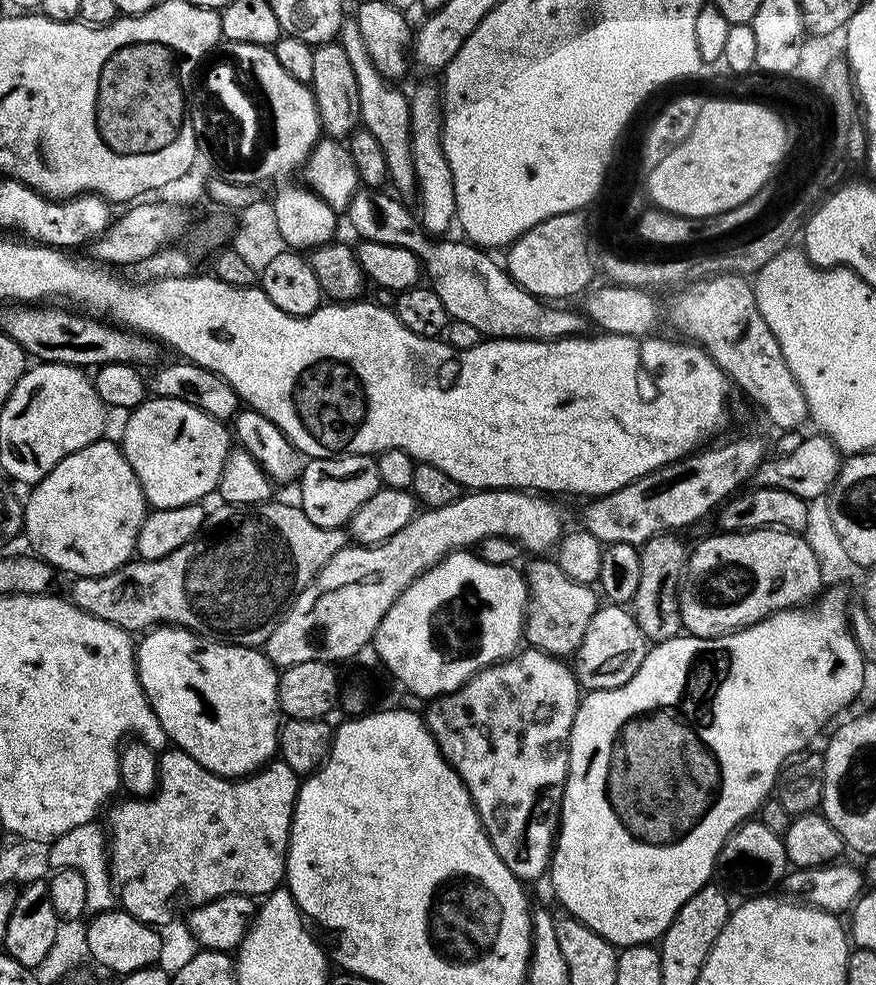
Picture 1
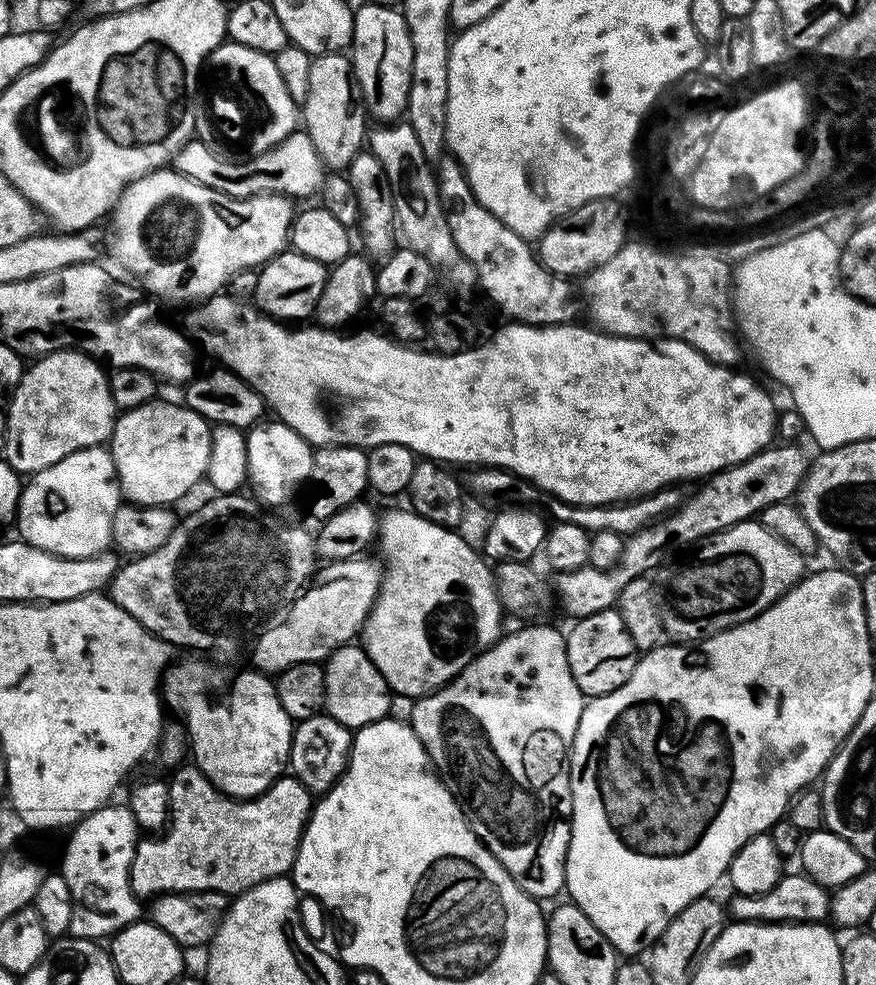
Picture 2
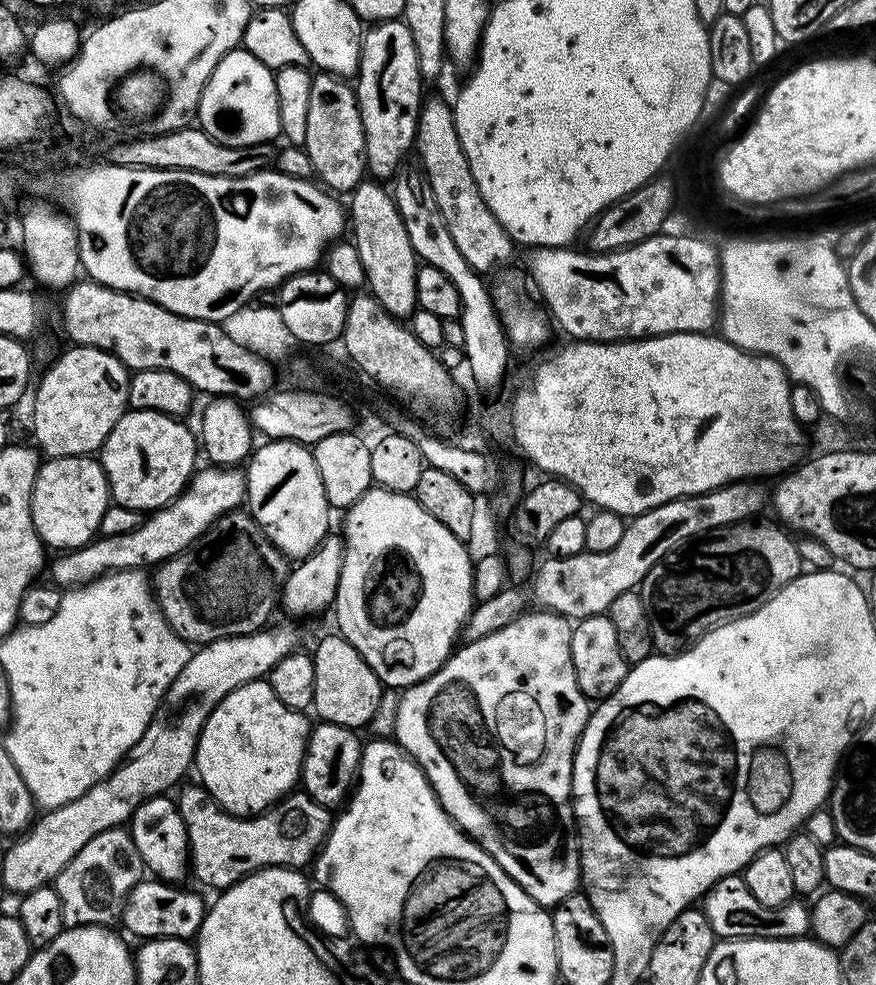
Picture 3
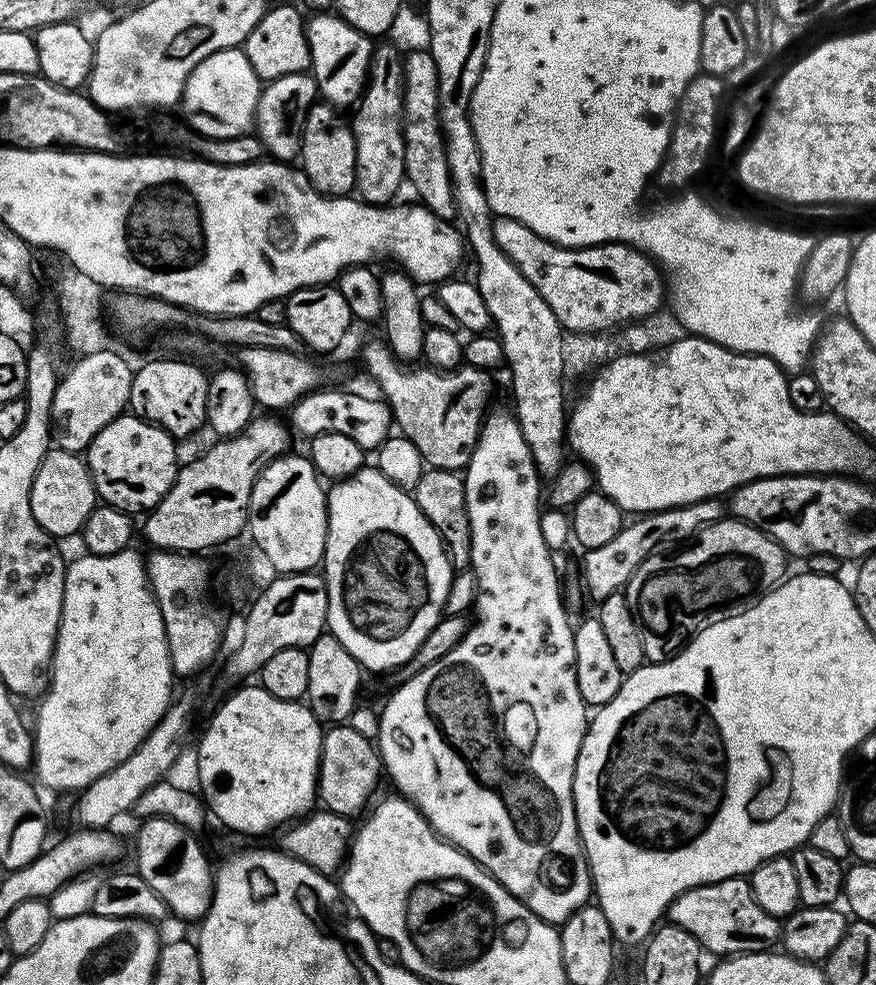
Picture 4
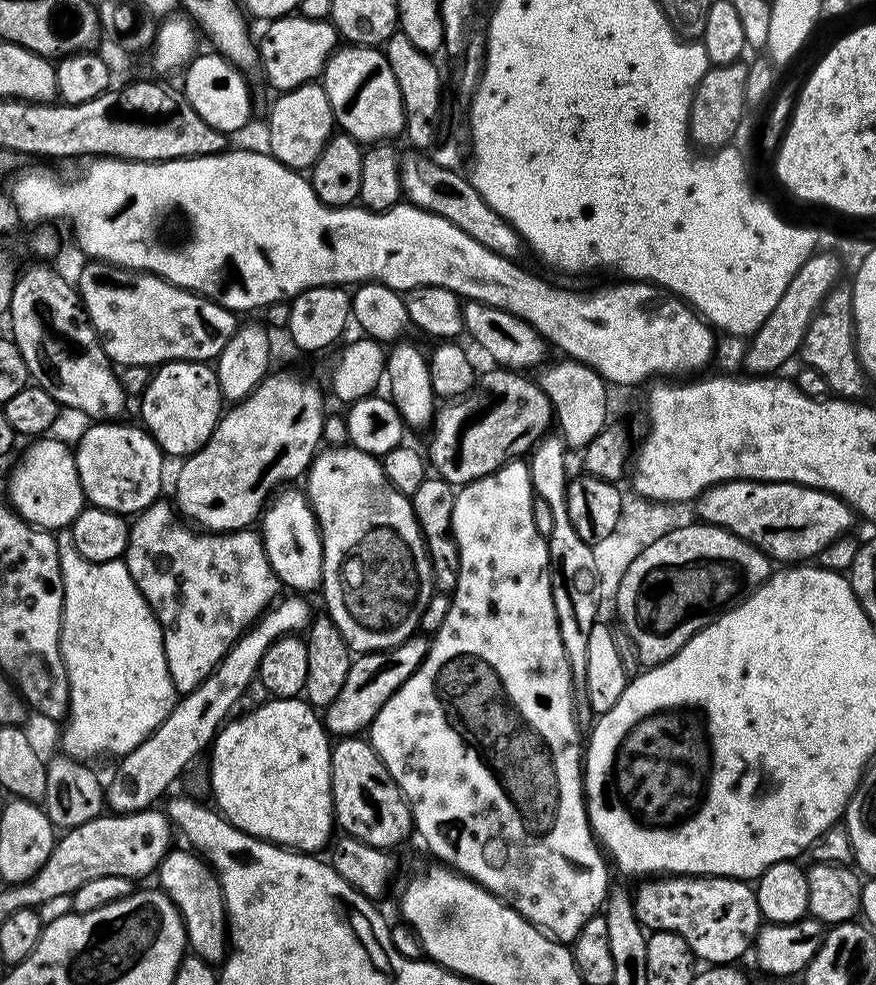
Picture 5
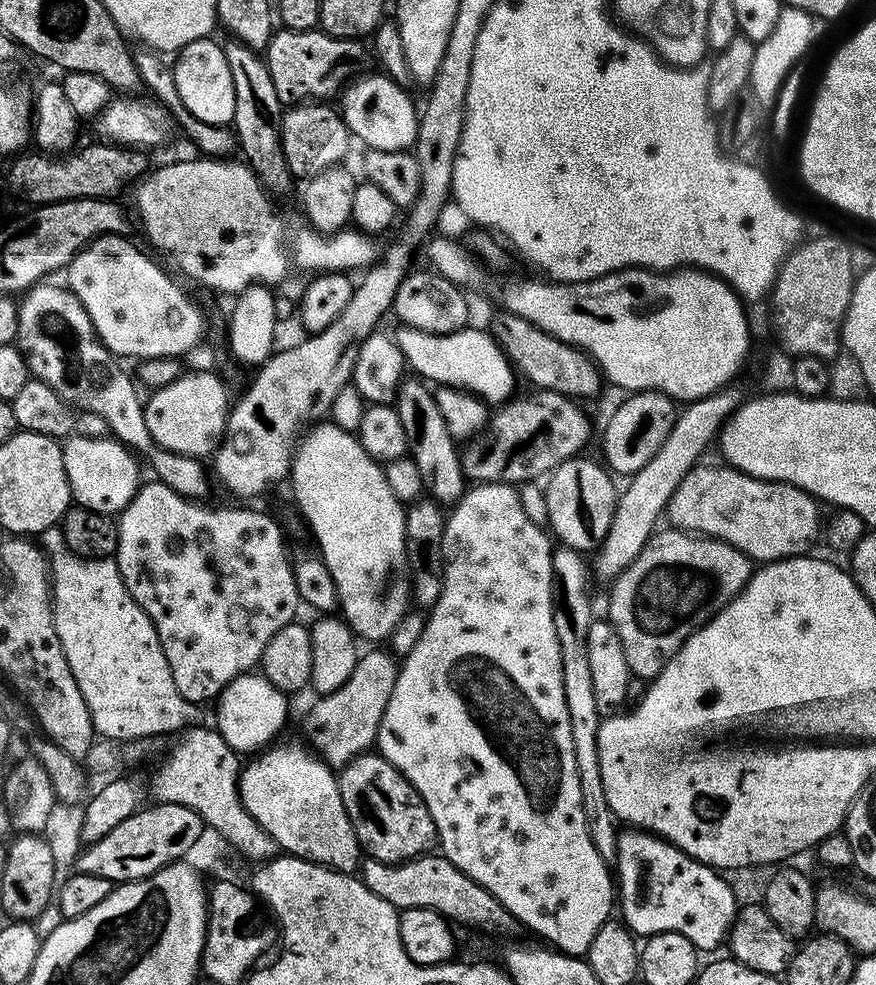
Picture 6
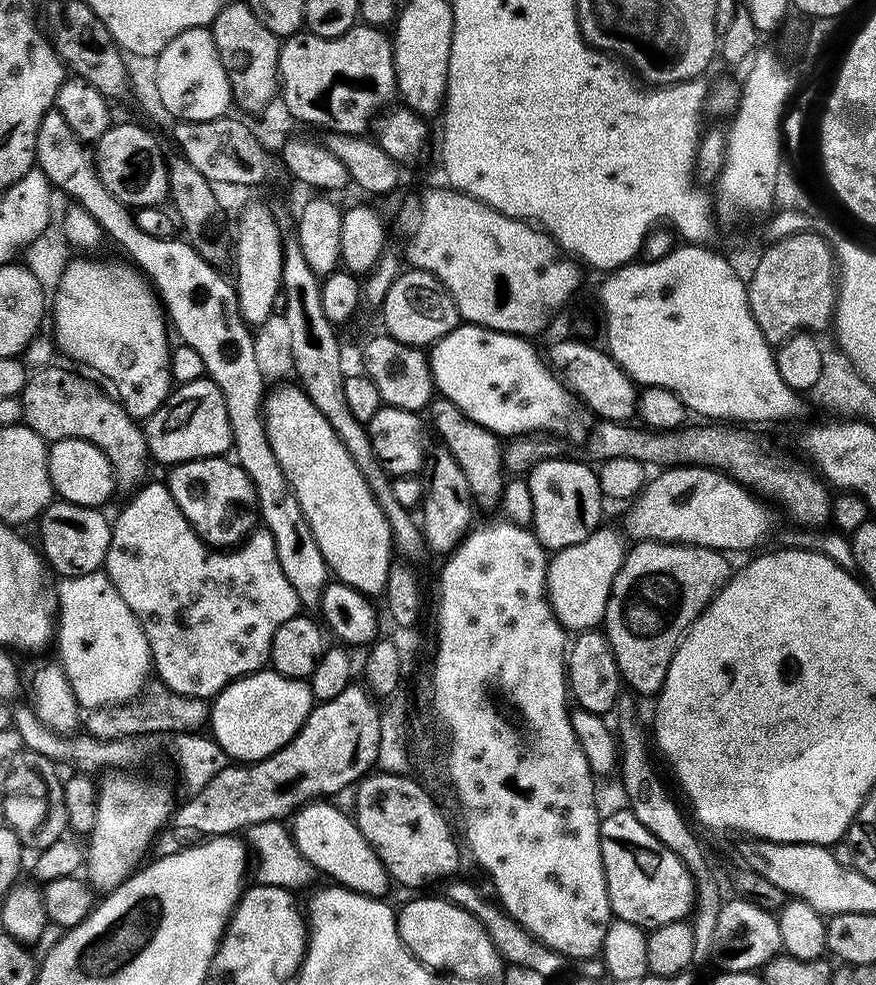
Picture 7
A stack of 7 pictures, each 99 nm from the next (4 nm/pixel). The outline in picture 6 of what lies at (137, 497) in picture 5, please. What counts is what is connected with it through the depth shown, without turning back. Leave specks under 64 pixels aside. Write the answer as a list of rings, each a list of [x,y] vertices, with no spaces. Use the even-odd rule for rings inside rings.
[[[69,435],[62,444],[62,466],[66,468],[66,482],[70,486],[73,501],[85,512],[123,512],[126,505],[136,496],[142,483],[140,468],[136,465],[137,457],[119,440],[107,435],[76,435]]]

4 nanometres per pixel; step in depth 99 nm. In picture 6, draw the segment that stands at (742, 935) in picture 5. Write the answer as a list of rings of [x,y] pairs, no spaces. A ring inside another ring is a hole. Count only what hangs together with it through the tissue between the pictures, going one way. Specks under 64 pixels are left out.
[[[624,830],[617,835],[617,858],[614,863],[614,884],[618,889],[618,912],[629,932],[647,938],[659,932],[680,932],[701,953],[722,945],[736,921],[736,892],[723,880],[721,873],[701,860],[686,855],[667,840],[643,830]]]

